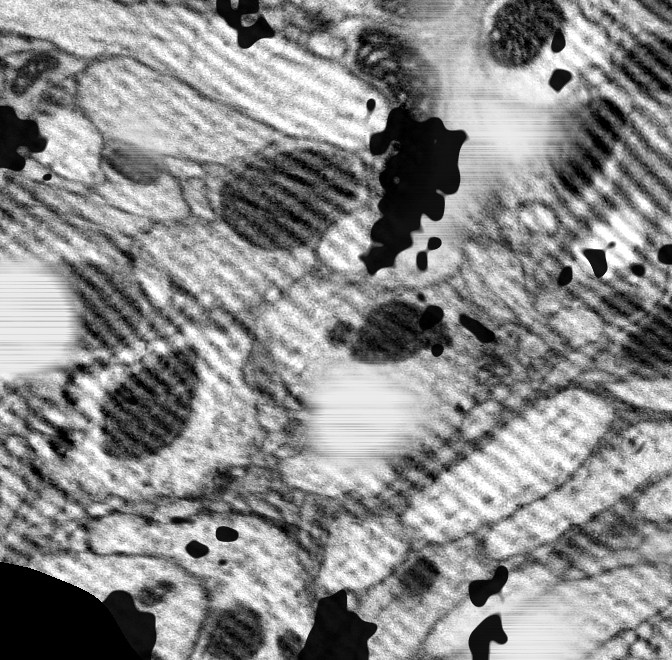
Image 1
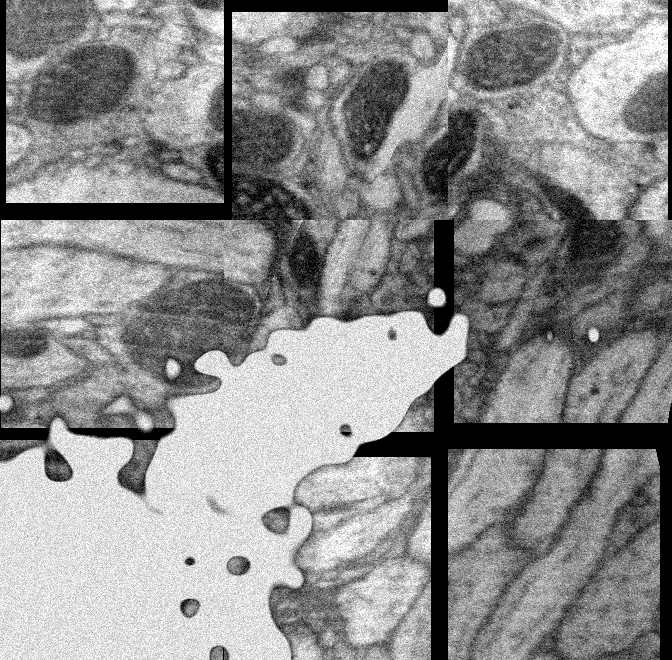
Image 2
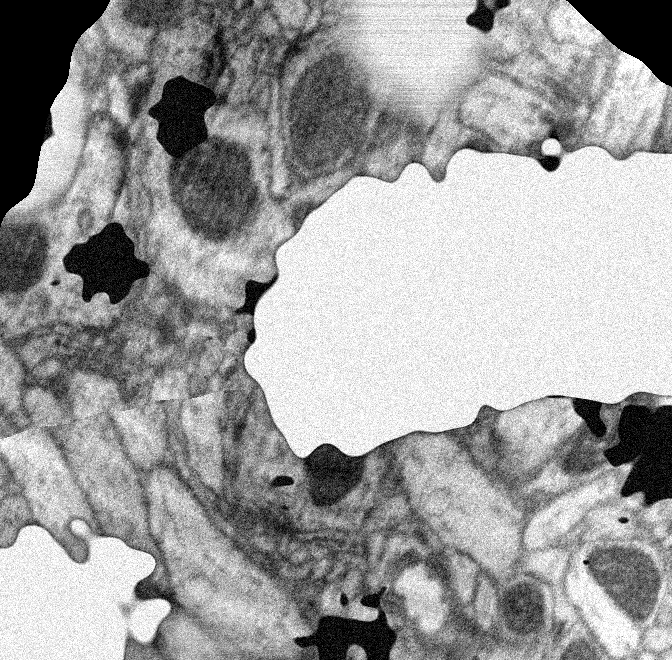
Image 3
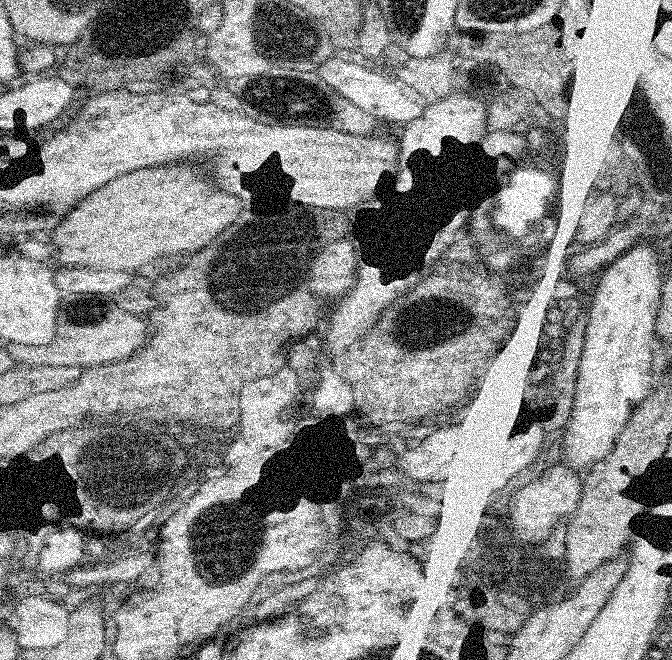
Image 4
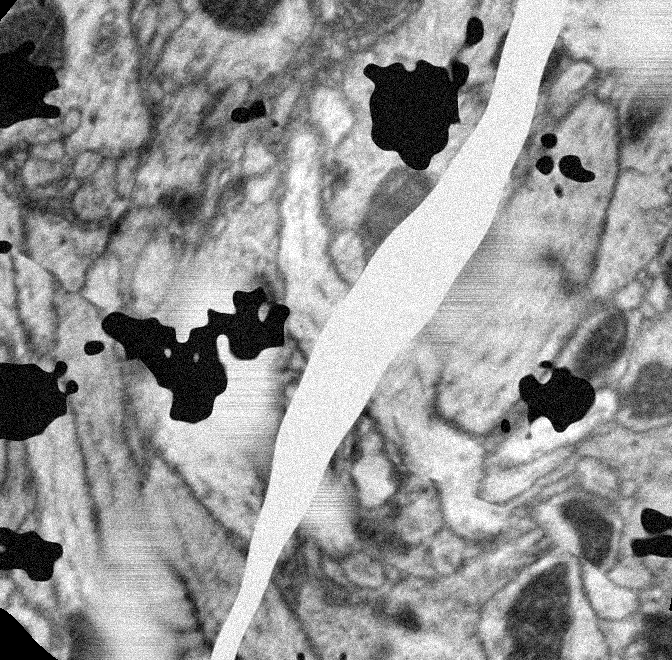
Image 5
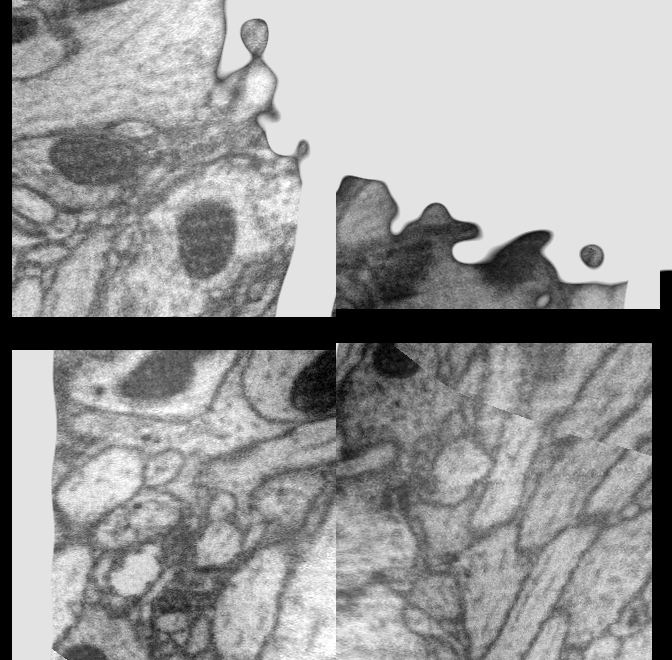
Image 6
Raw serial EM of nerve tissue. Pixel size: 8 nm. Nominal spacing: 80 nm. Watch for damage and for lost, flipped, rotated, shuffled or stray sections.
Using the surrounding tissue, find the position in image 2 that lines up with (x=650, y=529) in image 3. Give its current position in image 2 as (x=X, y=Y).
(x=324, y=105)

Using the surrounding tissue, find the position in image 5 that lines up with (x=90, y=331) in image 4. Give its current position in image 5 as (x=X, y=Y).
(x=487, y=49)

